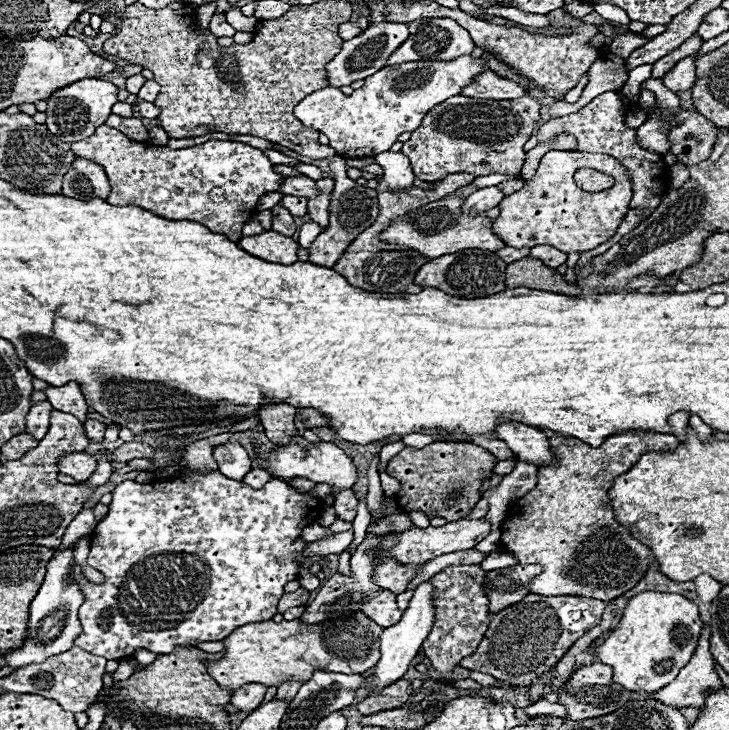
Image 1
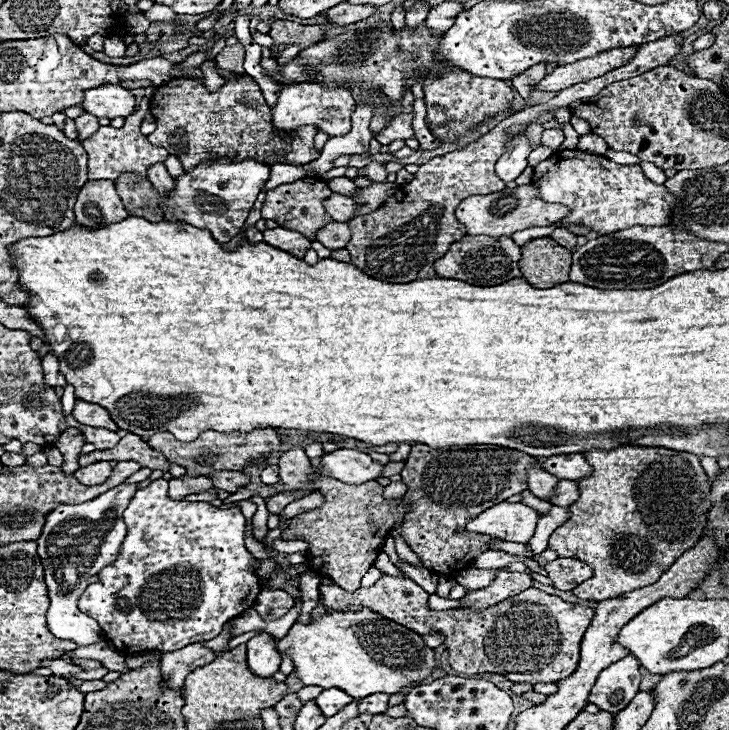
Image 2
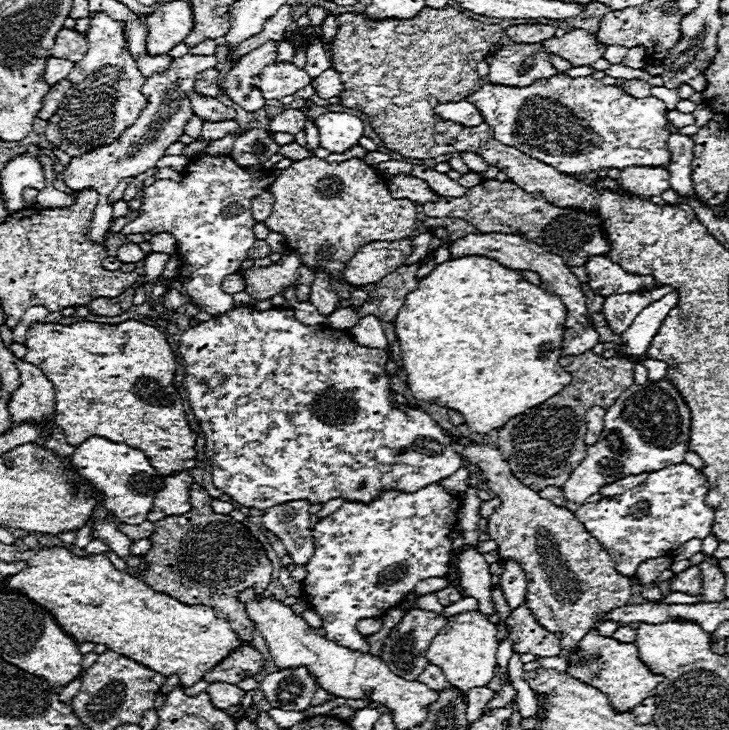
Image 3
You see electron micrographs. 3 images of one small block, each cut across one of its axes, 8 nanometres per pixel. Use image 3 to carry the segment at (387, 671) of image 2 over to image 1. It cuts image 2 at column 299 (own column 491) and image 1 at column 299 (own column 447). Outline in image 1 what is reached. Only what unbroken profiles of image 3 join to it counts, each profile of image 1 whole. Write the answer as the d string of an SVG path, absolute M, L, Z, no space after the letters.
M356 612L346 620L330 620L322 624L300 624L298 620L282 620L282 622L250 622L244 626L238 626L230 636L224 638L224 656L206 662L206 668L210 676L226 690L236 692L244 684L264 684L264 686L278 686L292 676L300 682L310 680L310 676L316 670L326 670L326 672L342 672L342 674L364 674L368 668L372 668L380 660L380 648L378 648L378 636L382 634L384 628L378 628L366 614Z

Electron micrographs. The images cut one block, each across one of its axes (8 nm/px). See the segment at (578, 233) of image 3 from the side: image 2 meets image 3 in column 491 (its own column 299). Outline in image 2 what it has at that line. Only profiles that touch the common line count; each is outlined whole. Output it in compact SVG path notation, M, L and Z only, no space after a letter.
M306 176L292 184L282 184L274 190L266 192L266 202L262 206L262 218L274 220L274 222L278 222L278 226L300 232L308 240L314 240L314 232L318 232L318 228L322 228L322 224L326 220L330 220L330 216L326 216L326 210L322 204L322 200L326 200L326 196L330 196L330 192L332 190L328 188L328 184L314 176Z

